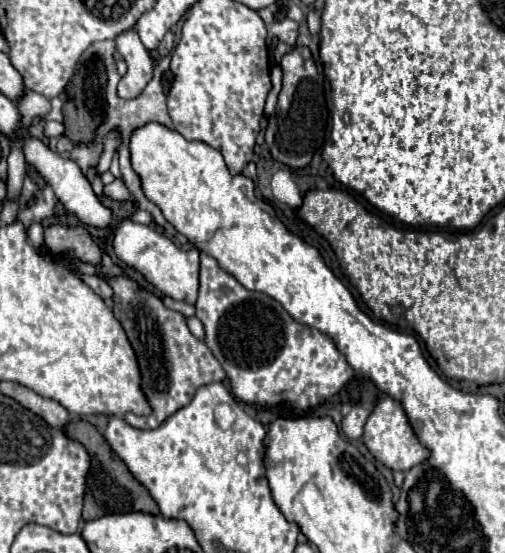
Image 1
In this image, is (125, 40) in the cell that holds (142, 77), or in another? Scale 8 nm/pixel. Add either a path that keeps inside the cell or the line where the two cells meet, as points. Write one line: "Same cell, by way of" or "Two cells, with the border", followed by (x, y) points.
Same cell, by way of (140, 76), (139, 53)

